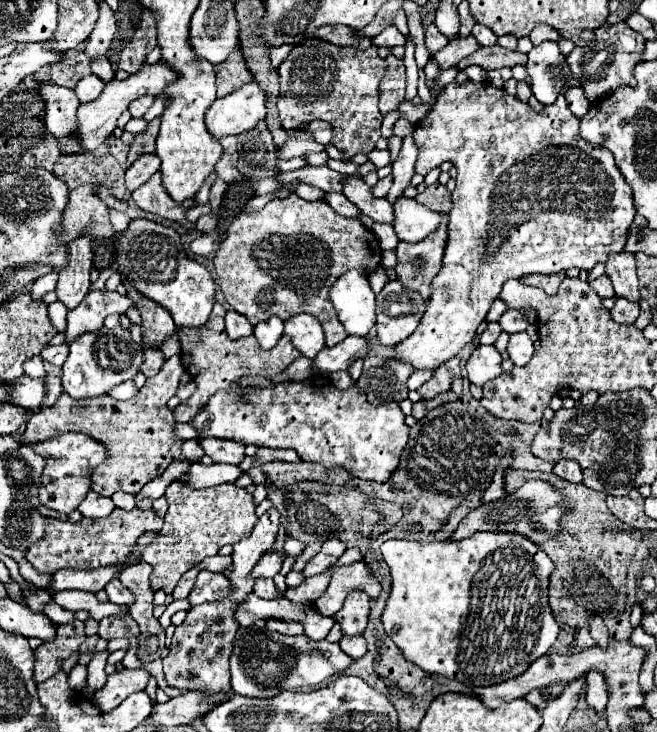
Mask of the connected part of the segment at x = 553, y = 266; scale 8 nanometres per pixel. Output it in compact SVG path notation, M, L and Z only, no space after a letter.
M455 80L439 92L433 110L415 126L413 138L415 138L415 144L419 146L419 160L415 164L415 172L425 176L429 170L433 170L433 168L441 166L441 162L449 160L459 170L459 186L455 188L455 206L449 212L447 246L445 246L445 254L443 254L443 266L441 266L439 274L433 278L431 298L427 300L427 310L421 318L421 324L417 326L417 330L411 336L407 336L403 342L395 344L395 348L393 348L393 358L397 362L411 364L415 370L437 370L443 362L457 356L463 350L463 346L469 344L475 338L479 324L485 320L493 300L499 296L501 286L509 278L521 278L521 276L527 276L527 274L553 274L553 272L569 270L571 266L575 266L579 270L591 270L597 262L605 262L609 252L621 252L623 250L625 240L627 240L627 230L629 230L629 226L633 222L633 216L635 216L631 188L625 182L625 178L621 176L613 154L603 146L597 146L597 144L591 144L591 142L583 140L583 136L579 134L579 118L569 110L563 94L553 104L543 106L541 112L535 112L529 104L521 102L519 98L507 94L505 90L493 86L487 80L485 82L467 80L467 82L461 82L461 84Z

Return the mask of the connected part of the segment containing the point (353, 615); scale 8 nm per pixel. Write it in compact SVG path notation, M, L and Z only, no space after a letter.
M351 592L333 618L341 624L343 636L361 636L369 618L369 598L365 598L363 592Z

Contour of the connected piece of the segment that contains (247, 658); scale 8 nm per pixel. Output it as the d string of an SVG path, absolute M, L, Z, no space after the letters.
M239 628L233 640L231 662L231 688L237 696L247 698L273 698L283 690L301 686L317 686L353 664L353 658L345 654L339 644L327 640L311 640L309 636L285 636L267 628Z

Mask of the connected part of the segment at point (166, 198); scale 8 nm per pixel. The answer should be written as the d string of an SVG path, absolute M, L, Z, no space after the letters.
M155 172L149 182L145 182L143 186L139 186L139 188L133 192L133 200L135 200L137 206L143 208L145 212L157 214L157 216L161 216L161 218L175 220L175 222L183 224L185 228L193 228L193 224L185 220L185 210L187 210L187 208L193 208L193 206L195 206L195 200L187 200L185 204L179 206L179 204L165 192L165 188L161 186L161 172Z

